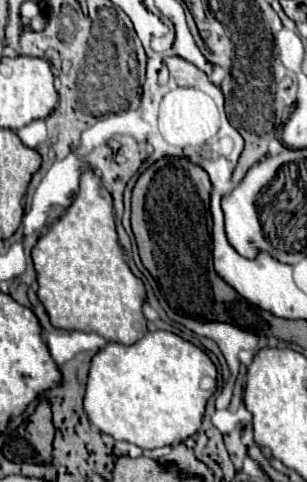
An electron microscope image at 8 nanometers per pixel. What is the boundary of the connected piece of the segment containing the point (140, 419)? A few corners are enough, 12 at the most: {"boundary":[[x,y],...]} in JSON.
{"boundary":[[177,334],[93,356],[91,424],[143,450],[197,434],[217,368]]}

